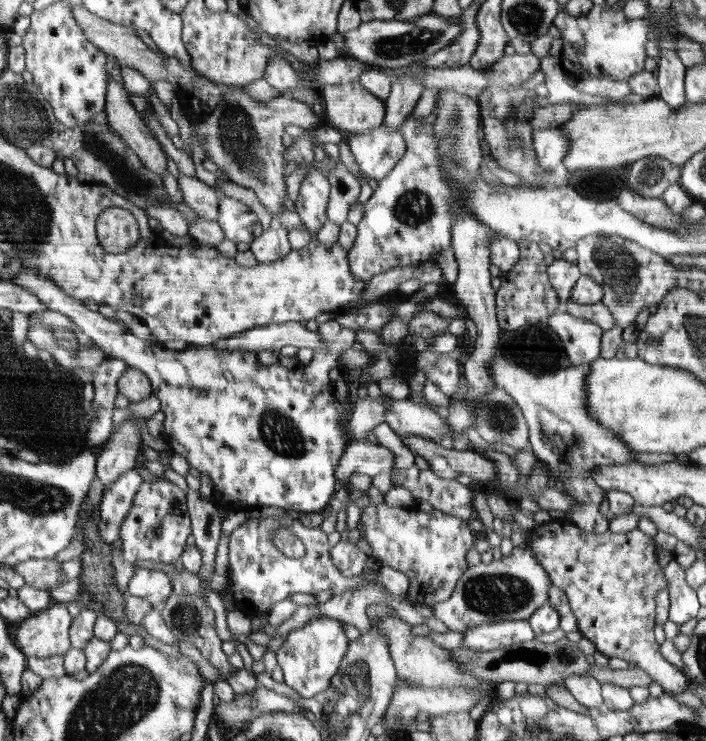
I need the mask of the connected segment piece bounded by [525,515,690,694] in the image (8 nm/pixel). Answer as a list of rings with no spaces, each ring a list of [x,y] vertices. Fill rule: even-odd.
[[[555,515],[553,519],[549,522],[546,522],[542,525],[538,525],[535,530],[528,533],[526,542],[531,544],[531,548],[533,549],[533,554],[537,557],[539,564],[544,568],[544,571],[550,576],[552,584],[554,584],[557,588],[560,588],[568,598],[572,613],[576,616],[579,626],[579,631],[583,634],[584,637],[588,638],[590,642],[594,643],[596,647],[596,651],[601,652],[608,659],[611,658],[620,658],[622,660],[627,661],[628,663],[634,662],[637,667],[642,668],[648,675],[653,676],[655,683],[658,685],[658,689],[662,688],[665,692],[674,692],[676,694],[680,694],[680,692],[684,692],[686,690],[686,686],[690,680],[685,676],[685,674],[679,671],[676,667],[674,667],[668,660],[665,660],[660,653],[659,644],[656,643],[656,638],[654,638],[654,626],[655,626],[655,605],[656,605],[656,596],[663,590],[668,590],[669,585],[666,581],[666,576],[662,568],[660,568],[660,564],[658,564],[658,556],[655,542],[653,542],[653,538],[648,534],[644,534],[639,529],[632,530],[626,533],[614,533],[610,531],[606,531],[602,534],[588,534],[577,528],[570,520],[566,518],[566,516]]]

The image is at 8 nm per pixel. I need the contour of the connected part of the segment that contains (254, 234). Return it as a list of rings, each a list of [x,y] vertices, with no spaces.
[[[221,195],[217,222],[221,226],[226,240],[247,242],[258,239],[263,232],[263,225],[258,216],[246,204],[234,198]]]

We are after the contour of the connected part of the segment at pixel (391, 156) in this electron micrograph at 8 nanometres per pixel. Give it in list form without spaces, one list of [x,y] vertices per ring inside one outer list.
[[[383,124],[368,133],[350,136],[347,142],[360,171],[377,182],[391,174],[407,152],[402,133],[390,131]]]

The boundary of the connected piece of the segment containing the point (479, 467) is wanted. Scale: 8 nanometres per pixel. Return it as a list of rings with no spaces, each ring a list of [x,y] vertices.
[[[406,433],[401,436],[402,442],[406,448],[410,448],[410,452],[422,456],[429,464],[429,469],[438,475],[438,478],[456,479],[461,474],[467,474],[474,480],[482,480],[484,482],[490,481],[490,479],[497,479],[496,466],[490,458],[486,458],[484,454],[480,454],[472,449],[459,451],[456,449],[448,449],[442,447],[440,442],[430,440],[426,437],[414,435],[412,433]]]

